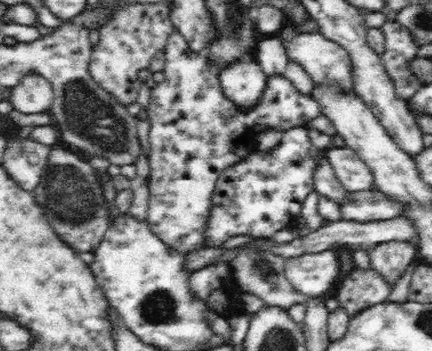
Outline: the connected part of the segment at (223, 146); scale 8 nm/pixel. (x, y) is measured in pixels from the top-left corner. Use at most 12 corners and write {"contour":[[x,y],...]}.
{"contour":[[180,30],[148,106],[147,221],[203,247],[218,172],[318,115],[269,79],[244,113]]}

